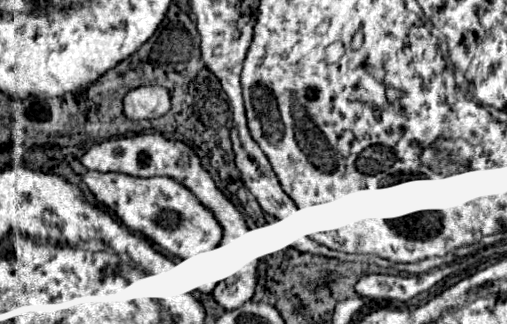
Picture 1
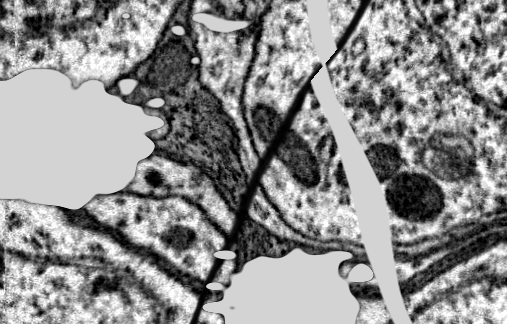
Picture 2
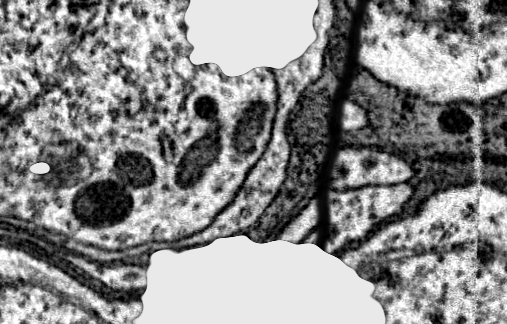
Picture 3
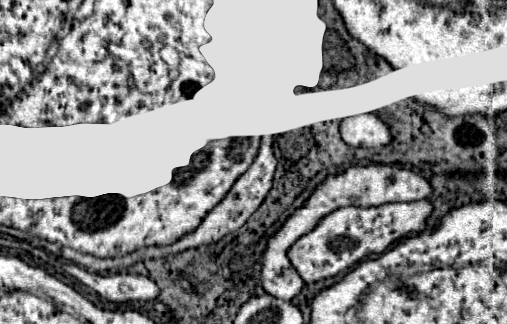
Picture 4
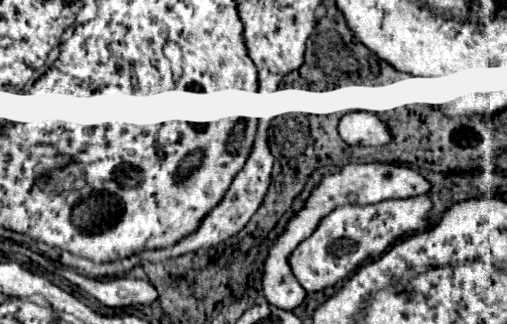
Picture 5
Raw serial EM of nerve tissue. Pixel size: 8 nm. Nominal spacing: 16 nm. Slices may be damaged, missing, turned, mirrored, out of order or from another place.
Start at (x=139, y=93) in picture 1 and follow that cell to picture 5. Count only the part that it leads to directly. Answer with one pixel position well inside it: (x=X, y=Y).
(x=366, y=129)

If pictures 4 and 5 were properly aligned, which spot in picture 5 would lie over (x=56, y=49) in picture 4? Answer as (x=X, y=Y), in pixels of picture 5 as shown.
(x=58, y=53)

